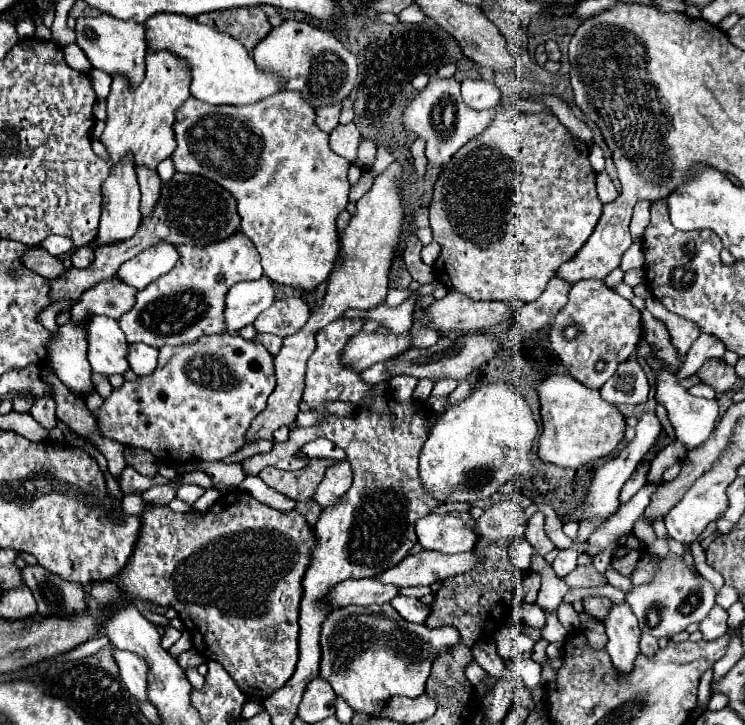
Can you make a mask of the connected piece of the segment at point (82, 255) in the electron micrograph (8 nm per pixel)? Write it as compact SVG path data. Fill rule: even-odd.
M90 246L72 250L72 266L76 266L76 268L88 268L88 264L92 264L92 256L94 256L94 252L92 252Z

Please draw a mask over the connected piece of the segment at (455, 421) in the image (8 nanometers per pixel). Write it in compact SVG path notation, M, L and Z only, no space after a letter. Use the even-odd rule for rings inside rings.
M494 382L472 390L464 402L448 408L430 430L420 452L420 484L438 504L474 504L476 500L486 500L504 482L530 470L528 452L536 432L538 426L530 406L510 384Z

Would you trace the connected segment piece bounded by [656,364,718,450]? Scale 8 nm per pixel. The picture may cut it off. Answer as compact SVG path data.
M664 364L660 368L660 372L658 372L656 398L668 410L668 420L670 420L670 424L674 428L674 436L676 436L678 442L684 444L686 450L698 448L714 432L716 420L718 420L718 402L716 402L716 398L714 400L706 400L706 398L690 396L686 392L686 388L680 386L680 380L676 378L676 374L674 372L668 372L668 368L664 368Z

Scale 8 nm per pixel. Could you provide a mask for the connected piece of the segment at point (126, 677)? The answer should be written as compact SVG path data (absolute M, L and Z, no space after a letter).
M114 650L116 664L120 668L120 676L128 688L128 692L138 702L148 702L148 664L134 652Z

